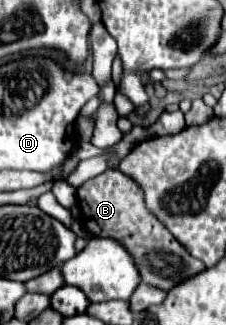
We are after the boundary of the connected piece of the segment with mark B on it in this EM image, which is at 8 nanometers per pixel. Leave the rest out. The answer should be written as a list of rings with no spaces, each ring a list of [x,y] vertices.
[[[105,170],[103,174],[87,180],[77,188],[79,222],[93,238],[117,240],[133,258],[141,282],[159,290],[169,290],[181,280],[205,270],[201,260],[189,256],[189,252],[165,230],[163,224],[145,208],[141,188],[129,176],[119,170]]]

